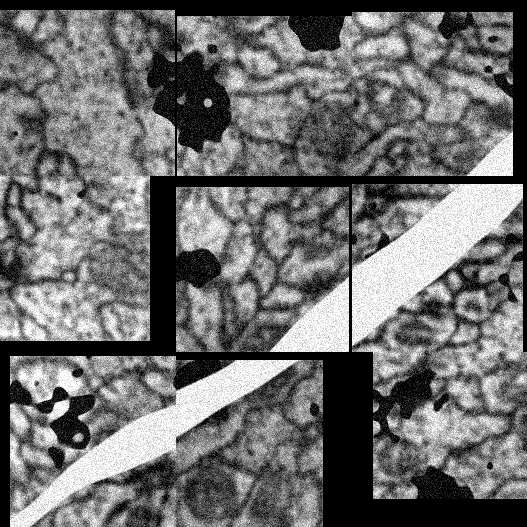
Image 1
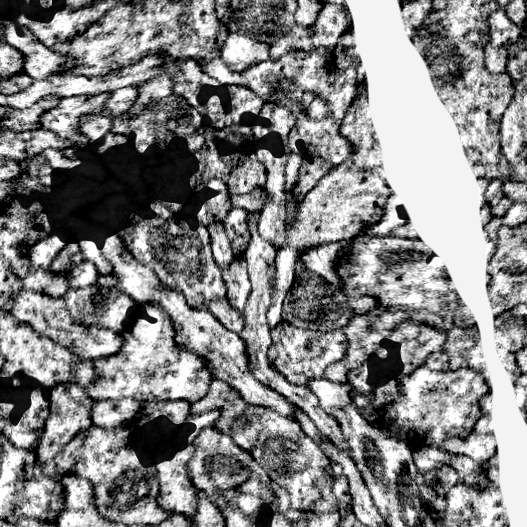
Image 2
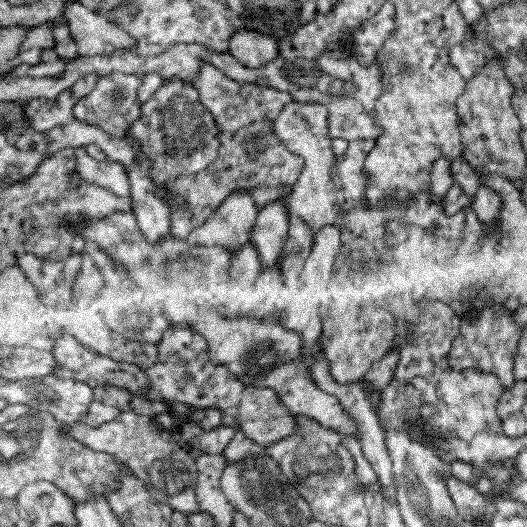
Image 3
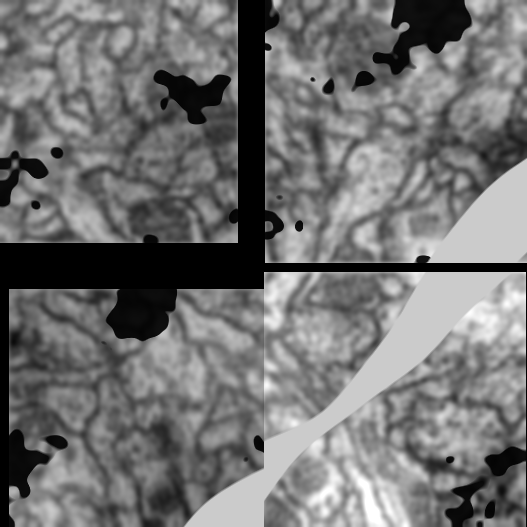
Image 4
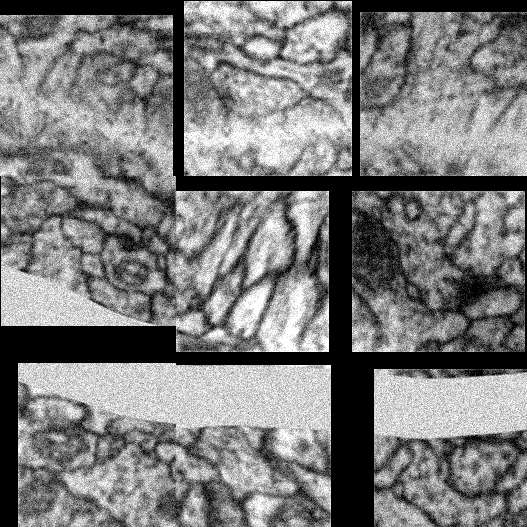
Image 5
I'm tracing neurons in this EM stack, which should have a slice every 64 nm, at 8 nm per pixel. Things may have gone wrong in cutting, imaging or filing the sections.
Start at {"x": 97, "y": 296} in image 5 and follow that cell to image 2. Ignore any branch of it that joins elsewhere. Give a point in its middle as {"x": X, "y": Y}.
{"x": 49, "y": 317}

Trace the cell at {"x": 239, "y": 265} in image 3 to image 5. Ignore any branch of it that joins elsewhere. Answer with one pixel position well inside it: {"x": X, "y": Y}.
{"x": 225, "y": 293}

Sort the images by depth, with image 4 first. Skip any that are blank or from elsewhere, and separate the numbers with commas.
4, 2, 3, 1, 5

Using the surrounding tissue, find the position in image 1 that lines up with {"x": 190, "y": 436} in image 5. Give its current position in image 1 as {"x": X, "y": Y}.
{"x": 294, "y": 421}

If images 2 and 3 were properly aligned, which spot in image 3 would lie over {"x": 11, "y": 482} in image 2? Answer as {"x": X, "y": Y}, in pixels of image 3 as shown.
{"x": 53, "y": 443}

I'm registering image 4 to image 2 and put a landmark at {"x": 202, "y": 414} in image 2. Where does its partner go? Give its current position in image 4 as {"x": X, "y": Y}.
{"x": 218, "y": 429}

